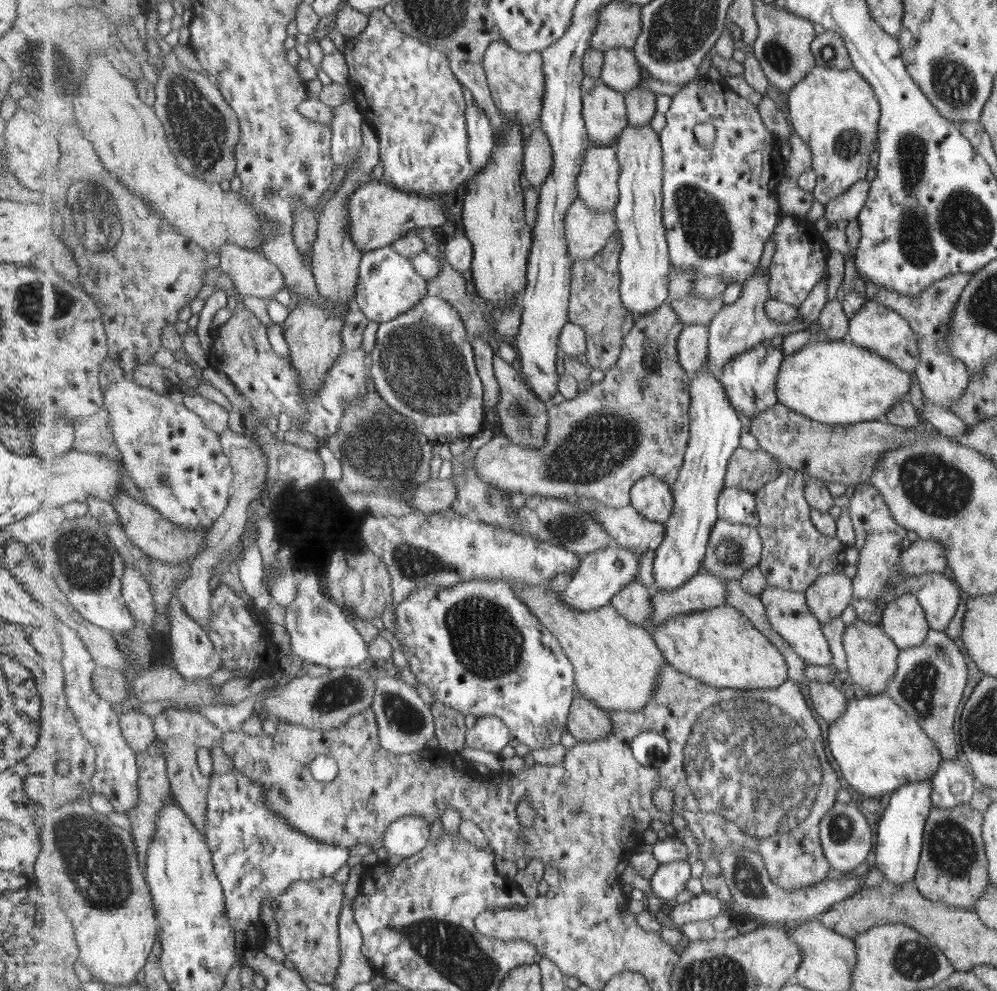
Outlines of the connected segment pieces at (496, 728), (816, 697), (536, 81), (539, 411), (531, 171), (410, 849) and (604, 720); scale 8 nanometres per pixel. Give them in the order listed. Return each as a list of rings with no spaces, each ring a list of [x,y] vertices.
[[[486,716],[468,729],[465,746],[501,755],[512,741],[510,728],[505,721],[498,716]]]
[[[811,681],[809,695],[817,714],[819,714],[825,726],[837,722],[847,712],[847,706],[850,702],[850,700],[847,700],[847,694],[841,692],[832,683]]]
[[[496,40],[491,43],[484,55],[484,69],[492,96],[500,111],[503,111],[506,120],[519,122],[519,125],[541,120],[543,111],[546,75],[544,74],[544,60],[540,52],[524,53],[505,40]]]
[[[499,352],[494,355],[494,369],[500,384],[501,397],[497,420],[501,433],[523,448],[543,448],[547,444],[547,434],[549,434],[550,404],[540,400],[538,394],[529,387],[520,370],[513,368],[509,362],[501,358]]]
[[[539,128],[531,134],[531,140],[525,148],[525,178],[538,189],[547,181],[555,166],[553,146],[547,132]]]
[[[405,816],[387,829],[383,847],[391,856],[411,857],[421,852],[430,839],[431,821],[423,816]]]
[[[576,692],[571,706],[568,731],[578,741],[595,741],[614,734],[609,712]]]

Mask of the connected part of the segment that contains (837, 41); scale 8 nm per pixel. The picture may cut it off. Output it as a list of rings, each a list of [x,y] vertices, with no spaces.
[[[825,30],[817,35],[812,42],[812,51],[816,65],[836,69],[854,68],[844,37],[835,31]]]

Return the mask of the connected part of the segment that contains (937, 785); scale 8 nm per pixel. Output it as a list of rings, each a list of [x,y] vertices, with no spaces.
[[[963,755],[954,760],[942,760],[938,770],[930,779],[930,806],[953,809],[967,804],[973,794],[973,783]]]

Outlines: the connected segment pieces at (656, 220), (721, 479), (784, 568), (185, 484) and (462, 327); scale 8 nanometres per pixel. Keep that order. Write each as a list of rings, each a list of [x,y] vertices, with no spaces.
[[[651,124],[641,127],[629,126],[623,129],[623,133],[617,137],[616,149],[622,168],[619,179],[619,203],[617,203],[616,215],[619,232],[623,241],[621,257],[622,274],[622,302],[625,308],[635,315],[635,320],[651,315],[659,306],[671,301],[670,292],[672,261],[670,260],[670,246],[667,240],[667,228],[663,222],[663,179],[664,162],[663,147],[660,134]]]
[[[709,358],[701,368],[699,376],[691,377],[690,387],[691,397],[694,402],[690,410],[690,442],[686,450],[686,459],[684,460],[683,470],[679,473],[679,478],[672,485],[674,491],[675,506],[671,518],[666,522],[666,536],[661,546],[655,551],[652,575],[655,583],[661,591],[671,591],[679,588],[679,585],[685,584],[691,577],[703,569],[703,564],[709,546],[709,542],[714,532],[714,526],[719,518],[718,502],[722,490],[726,486],[726,473],[728,464],[732,456],[739,448],[739,438],[743,434],[741,428],[741,418],[737,416],[737,410],[730,404],[725,393],[721,376],[718,377],[711,366]]]
[[[786,467],[777,480],[765,483],[763,488],[755,492],[757,497],[757,509],[759,509],[758,532],[764,544],[762,559],[758,564],[767,578],[769,585],[775,585],[795,591],[805,591],[819,579],[819,576],[831,571],[842,571],[846,566],[846,545],[841,541],[833,540],[825,533],[821,533],[811,518],[812,506],[806,498],[806,479],[804,471],[798,471]]]
[[[127,378],[109,385],[104,403],[110,412],[121,460],[147,504],[185,529],[212,525],[224,515],[230,503],[235,472],[230,457],[222,447],[219,434],[207,428],[199,414],[187,409],[179,398],[161,396],[155,390],[149,390]]]
[[[429,296],[396,320],[381,323],[377,339],[370,376],[378,394],[391,408],[415,420],[419,432],[439,444],[455,444],[455,438],[459,436],[472,439],[483,430],[489,420],[483,407],[483,384],[475,366],[475,350],[468,339],[466,325],[451,302]]]

